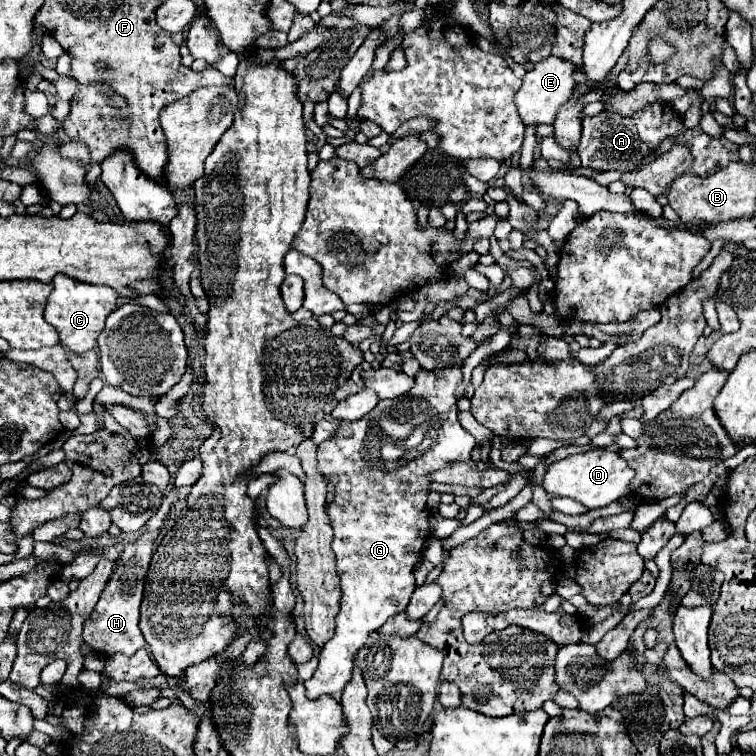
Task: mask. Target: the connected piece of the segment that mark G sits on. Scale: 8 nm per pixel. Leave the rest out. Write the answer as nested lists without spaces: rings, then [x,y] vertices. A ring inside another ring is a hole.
[[[456,369],[436,371],[436,373],[432,373],[432,371],[420,371],[420,373],[416,375],[416,385],[408,391],[408,395],[402,395],[402,397],[392,399],[392,401],[380,401],[380,403],[376,405],[376,409],[372,409],[370,415],[366,415],[362,421],[340,421],[336,433],[334,433],[330,439],[326,439],[326,441],[322,441],[322,443],[318,445],[318,469],[320,469],[322,475],[326,475],[326,477],[334,483],[334,501],[332,501],[332,505],[328,507],[328,517],[330,517],[330,523],[332,523],[332,529],[334,529],[332,551],[336,553],[336,563],[338,563],[336,569],[338,569],[340,587],[342,587],[344,593],[342,593],[342,609],[340,609],[340,613],[338,613],[338,617],[336,617],[336,633],[334,633],[334,637],[322,647],[322,651],[320,651],[320,655],[318,655],[318,661],[320,661],[320,663],[318,663],[318,669],[314,671],[312,679],[310,679],[310,681],[304,681],[306,695],[310,695],[310,699],[316,699],[316,697],[320,697],[320,695],[332,695],[332,693],[344,691],[344,687],[346,687],[346,683],[350,683],[350,675],[352,675],[352,671],[354,671],[356,651],[364,645],[364,641],[368,639],[368,635],[370,635],[374,629],[380,629],[380,627],[386,623],[388,617],[394,617],[394,615],[398,615],[398,613],[402,613],[402,611],[406,609],[406,605],[408,605],[408,601],[410,601],[410,595],[412,595],[414,589],[416,589],[416,585],[414,585],[414,569],[416,569],[416,565],[420,563],[422,549],[424,549],[426,541],[430,539],[430,529],[428,529],[430,525],[428,525],[428,515],[426,515],[426,495],[428,495],[428,491],[430,491],[430,489],[428,489],[430,483],[428,483],[428,477],[426,477],[426,475],[428,475],[428,471],[436,471],[436,469],[444,467],[448,461],[466,461],[466,463],[472,463],[472,465],[474,465],[474,461],[470,459],[470,451],[476,447],[476,439],[460,425],[458,413],[456,413],[454,391],[456,391],[456,385],[458,385],[460,379],[462,379],[462,371],[456,371]],[[416,429],[422,429],[422,441],[420,441],[418,445],[406,447],[406,445],[410,445],[410,443],[408,443],[410,433],[416,431]],[[386,443],[398,445],[402,451],[406,451],[406,455],[404,455],[402,459],[392,459],[392,461],[382,459],[380,455],[382,455],[382,447],[384,447]]]

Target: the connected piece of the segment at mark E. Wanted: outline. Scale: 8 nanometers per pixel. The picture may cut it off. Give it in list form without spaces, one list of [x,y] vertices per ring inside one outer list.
[[[550,55],[548,59],[536,63],[536,67],[524,75],[522,87],[514,95],[514,103],[516,103],[518,115],[524,125],[552,125],[554,123],[558,109],[564,103],[568,103],[568,99],[574,91],[574,79],[572,79],[574,69],[576,67],[572,63]]]

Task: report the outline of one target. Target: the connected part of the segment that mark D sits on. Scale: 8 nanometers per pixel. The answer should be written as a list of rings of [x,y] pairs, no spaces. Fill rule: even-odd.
[[[594,449],[552,463],[544,475],[542,487],[558,497],[572,497],[578,503],[586,505],[588,509],[598,509],[628,495],[632,479],[634,479],[634,469],[628,467],[628,463],[618,453]]]

